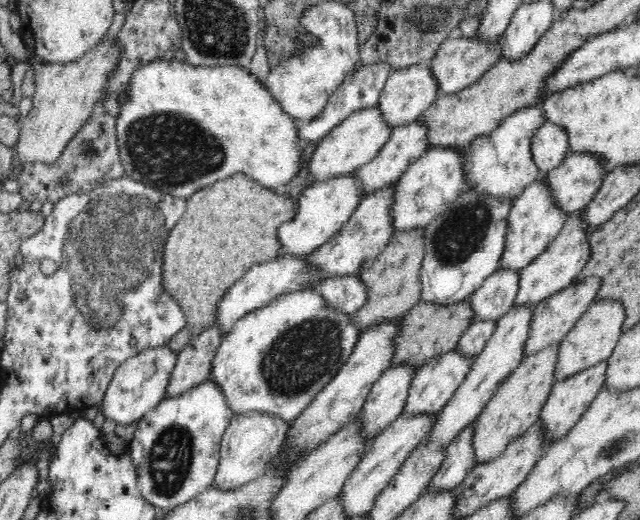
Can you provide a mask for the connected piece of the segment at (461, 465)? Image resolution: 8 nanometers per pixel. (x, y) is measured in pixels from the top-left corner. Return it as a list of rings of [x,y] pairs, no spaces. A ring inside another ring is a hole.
[[[474,422],[466,425],[466,428],[462,429],[445,449],[444,461],[424,492],[453,490],[464,481],[467,473],[475,466],[471,447],[473,425]]]

